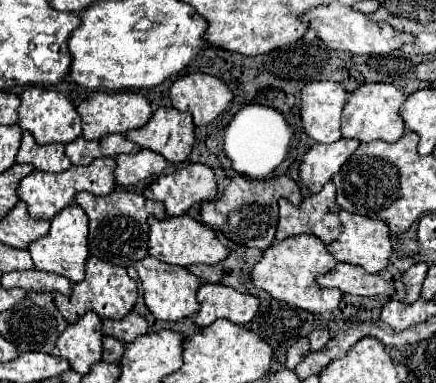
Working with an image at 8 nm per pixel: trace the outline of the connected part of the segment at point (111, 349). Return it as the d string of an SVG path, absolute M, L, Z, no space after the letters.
M113 336L103 338L103 360L105 362L119 362L125 352L125 344Z

